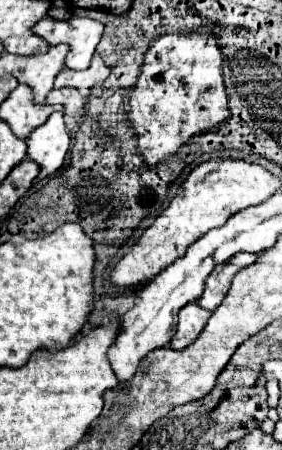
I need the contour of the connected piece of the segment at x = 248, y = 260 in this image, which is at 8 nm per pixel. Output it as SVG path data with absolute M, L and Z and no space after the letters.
M235 254L229 262L217 266L217 268L213 270L213 274L209 276L209 280L207 280L207 288L205 288L203 296L201 296L197 302L199 302L205 310L215 310L215 308L223 302L223 298L227 296L227 292L229 292L229 288L231 288L231 282L233 282L233 276L235 276L241 268L253 264L253 262L257 260L257 256L259 256L259 254Z

